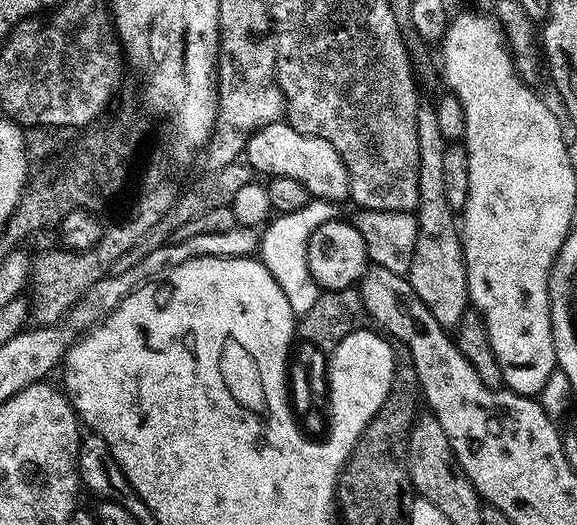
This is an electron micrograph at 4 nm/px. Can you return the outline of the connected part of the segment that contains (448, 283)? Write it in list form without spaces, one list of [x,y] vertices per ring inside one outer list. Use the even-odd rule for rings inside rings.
[[[427,99],[420,100],[417,107],[417,143],[419,144],[419,208],[417,220],[417,243],[411,260],[409,280],[413,291],[429,307],[429,315],[437,319],[443,329],[454,330],[461,315],[469,307],[467,296],[467,264],[463,262],[461,229],[456,214],[445,199],[443,161],[449,143],[441,135],[438,111]]]

